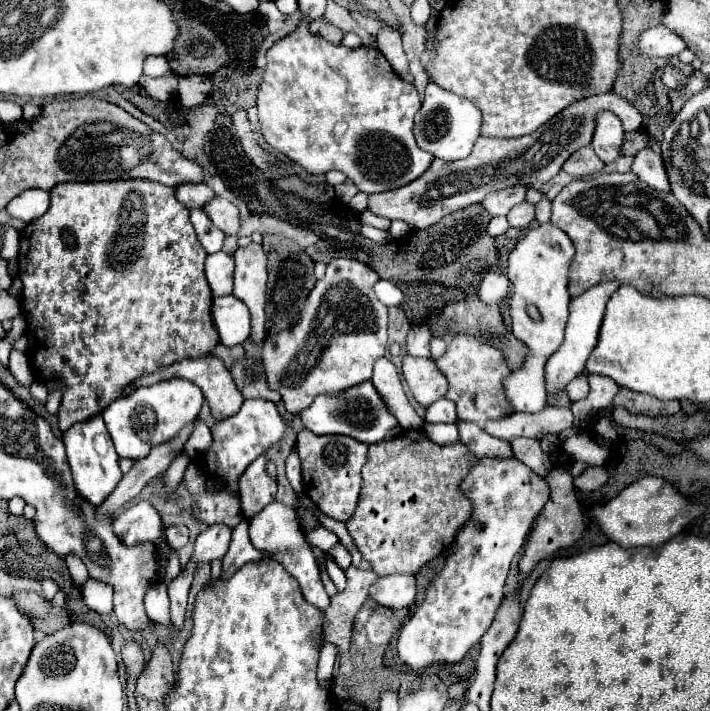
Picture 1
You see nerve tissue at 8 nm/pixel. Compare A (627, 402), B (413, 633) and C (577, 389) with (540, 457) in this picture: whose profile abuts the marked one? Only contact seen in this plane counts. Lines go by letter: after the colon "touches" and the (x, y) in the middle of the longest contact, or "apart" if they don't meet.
A: apart
B: touches (529, 467)
C: apart

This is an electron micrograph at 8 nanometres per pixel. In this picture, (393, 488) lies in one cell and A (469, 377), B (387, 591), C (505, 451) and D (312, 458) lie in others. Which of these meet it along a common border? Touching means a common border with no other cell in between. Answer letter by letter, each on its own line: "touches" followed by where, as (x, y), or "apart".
A: apart
B: touches (398, 572)
C: touches (468, 449)
D: touches (361, 485)

